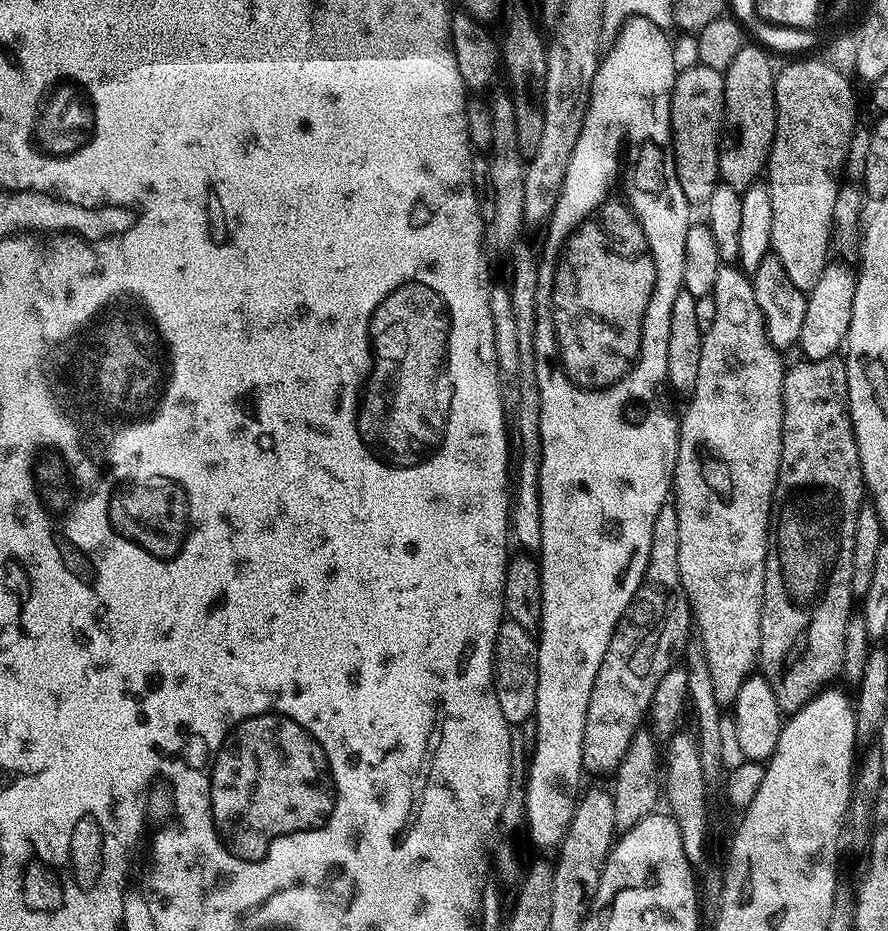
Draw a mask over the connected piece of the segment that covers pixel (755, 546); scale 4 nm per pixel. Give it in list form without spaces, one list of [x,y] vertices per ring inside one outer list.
[[[722,266],[718,270],[718,282],[714,282],[714,290],[712,291],[714,298],[714,307],[716,314],[714,314],[714,326],[710,326],[710,330],[705,332],[704,341],[702,342],[702,358],[698,362],[698,382],[694,386],[690,399],[687,401],[688,409],[685,410],[684,416],[679,417],[680,422],[680,449],[678,450],[678,458],[676,459],[676,479],[674,481],[674,503],[676,505],[676,513],[678,514],[678,570],[680,571],[680,581],[684,587],[684,592],[688,595],[688,601],[692,609],[694,617],[695,631],[702,638],[702,643],[706,650],[706,660],[709,662],[710,677],[714,684],[714,697],[721,706],[735,705],[738,698],[738,690],[742,690],[742,682],[748,680],[749,676],[753,675],[754,669],[758,664],[758,657],[760,655],[760,615],[762,614],[762,598],[764,597],[764,563],[768,557],[768,519],[772,517],[772,495],[776,489],[778,482],[778,470],[780,469],[780,459],[782,458],[782,390],[784,389],[784,363],[780,361],[780,352],[768,343],[768,335],[764,329],[764,319],[762,318],[762,310],[758,306],[758,302],[754,298],[754,290],[752,289],[752,282],[749,273],[741,270],[736,266]]]

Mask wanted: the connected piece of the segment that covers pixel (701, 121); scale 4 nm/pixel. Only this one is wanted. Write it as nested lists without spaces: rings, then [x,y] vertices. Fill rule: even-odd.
[[[705,64],[690,66],[690,70],[676,73],[676,81],[672,87],[670,102],[670,122],[672,123],[672,153],[678,174],[678,186],[682,186],[682,194],[686,194],[688,204],[707,206],[714,195],[720,178],[720,141],[724,122],[724,73],[710,70]]]

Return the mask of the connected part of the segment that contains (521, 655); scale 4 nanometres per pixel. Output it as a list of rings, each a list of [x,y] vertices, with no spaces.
[[[505,619],[500,625],[494,654],[492,655],[492,685],[498,698],[498,707],[502,709],[502,718],[510,726],[524,724],[536,715],[538,702],[538,650],[537,637],[529,629],[518,626],[518,622]]]

